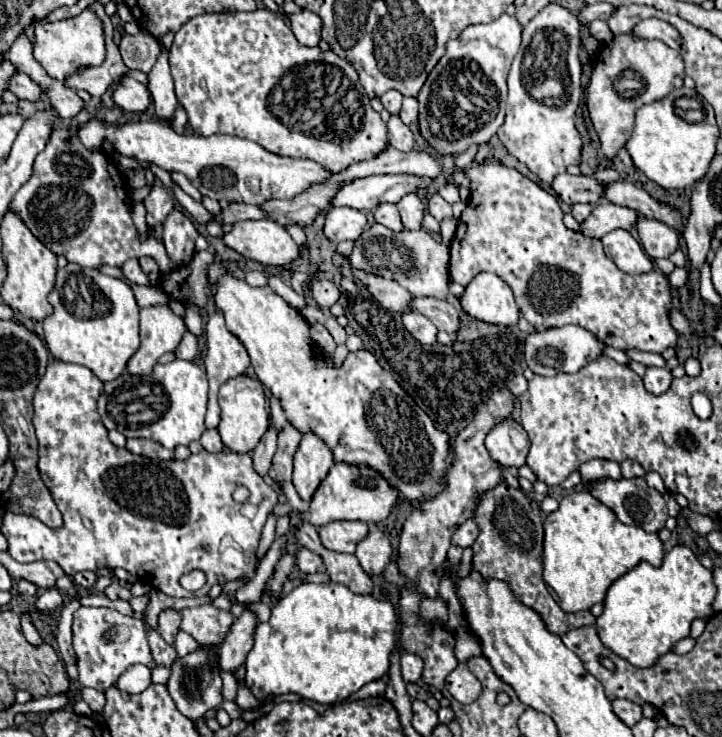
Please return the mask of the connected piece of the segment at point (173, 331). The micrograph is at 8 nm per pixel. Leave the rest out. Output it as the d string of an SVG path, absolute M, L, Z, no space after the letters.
M168 305L140 309L140 349L128 361L130 375L150 375L158 359L174 351L184 335L184 321Z

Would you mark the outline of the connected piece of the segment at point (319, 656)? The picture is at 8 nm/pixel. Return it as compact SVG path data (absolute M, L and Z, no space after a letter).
M304 583L296 589L292 589L288 595L284 595L274 607L272 607L272 615L268 623L258 623L256 631L254 631L254 647L248 653L246 659L246 685L248 689L258 695L258 697L266 697L270 693L274 695L286 695L286 693L296 693L304 699L316 701L320 705L334 705L338 701L344 701L346 697L350 697L352 693L356 693L360 687L364 687L370 681L380 679L388 667L390 667L390 651L396 647L396 627L398 627L398 617L394 607L388 601L380 601L372 595L356 595L352 593L346 585L338 585L338 583L328 583L328 585L318 585L318 583Z

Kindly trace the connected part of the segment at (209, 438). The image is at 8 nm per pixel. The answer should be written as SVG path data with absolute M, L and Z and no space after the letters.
M208 429L208 431L204 431L200 443L202 443L202 447L204 447L206 451L222 451L222 449L224 449L222 439L220 439L220 435L218 435L218 429Z

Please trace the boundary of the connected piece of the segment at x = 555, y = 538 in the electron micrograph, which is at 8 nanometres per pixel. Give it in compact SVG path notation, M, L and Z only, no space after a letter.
M574 491L562 497L558 511L546 515L544 519L544 551L542 551L542 565L544 565L544 581L558 595L560 609L566 613L586 611L594 603L602 603L606 589L626 571L636 567L640 561L648 561L650 565L658 567L664 557L664 545L656 533L646 533L636 525L624 525L616 519L616 515L602 505L596 497L588 491Z

